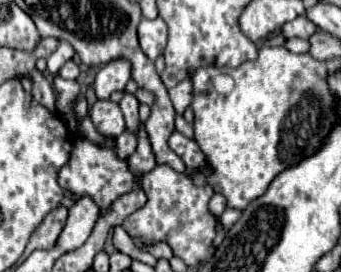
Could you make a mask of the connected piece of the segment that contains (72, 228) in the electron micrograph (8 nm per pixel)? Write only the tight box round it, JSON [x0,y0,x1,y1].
[41,197,99,255]

